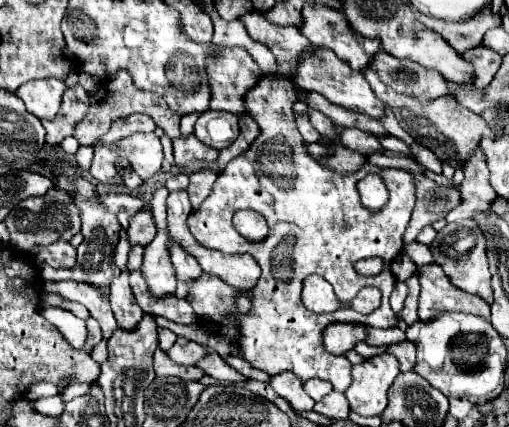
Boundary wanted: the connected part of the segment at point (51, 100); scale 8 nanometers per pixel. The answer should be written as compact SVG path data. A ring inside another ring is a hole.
M46 78L26 82L16 90L16 94L24 100L26 110L30 114L38 116L40 120L52 120L58 114L64 90L66 90L64 82L56 78Z

